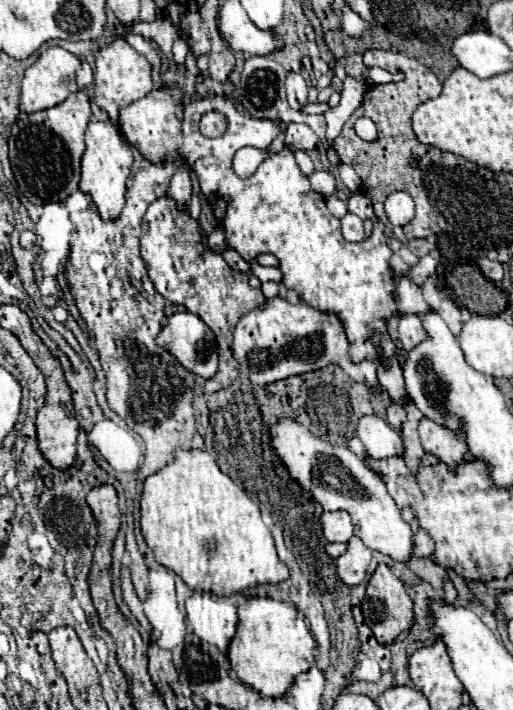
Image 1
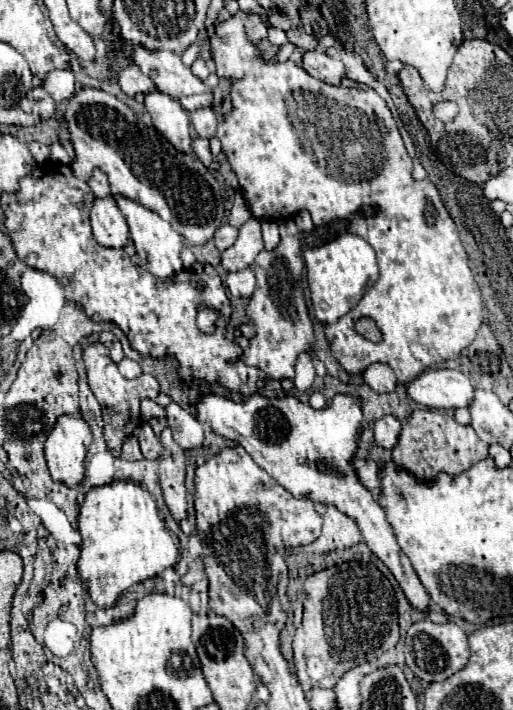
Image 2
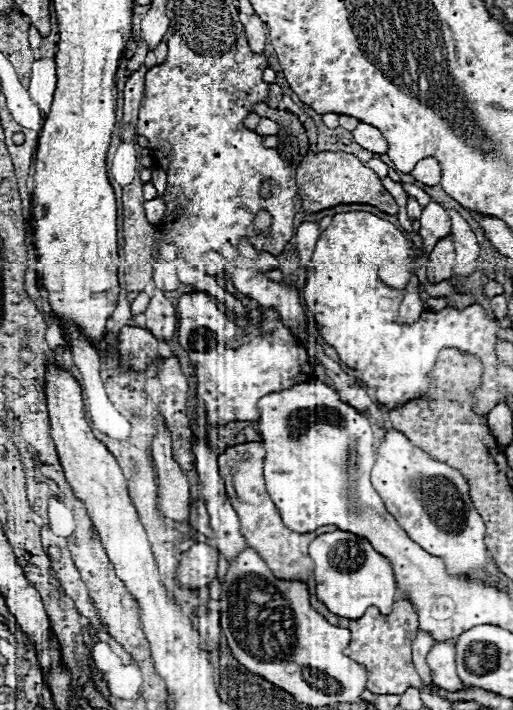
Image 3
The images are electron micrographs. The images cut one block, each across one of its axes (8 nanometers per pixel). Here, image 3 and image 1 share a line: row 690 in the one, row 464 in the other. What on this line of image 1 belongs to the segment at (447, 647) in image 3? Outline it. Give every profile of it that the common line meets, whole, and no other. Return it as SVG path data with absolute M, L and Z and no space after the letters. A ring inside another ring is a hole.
M422 418L418 424L418 434L424 450L436 454L440 462L450 466L464 462L464 454L468 450L464 448L464 432L454 432L442 424L436 424L434 420Z

